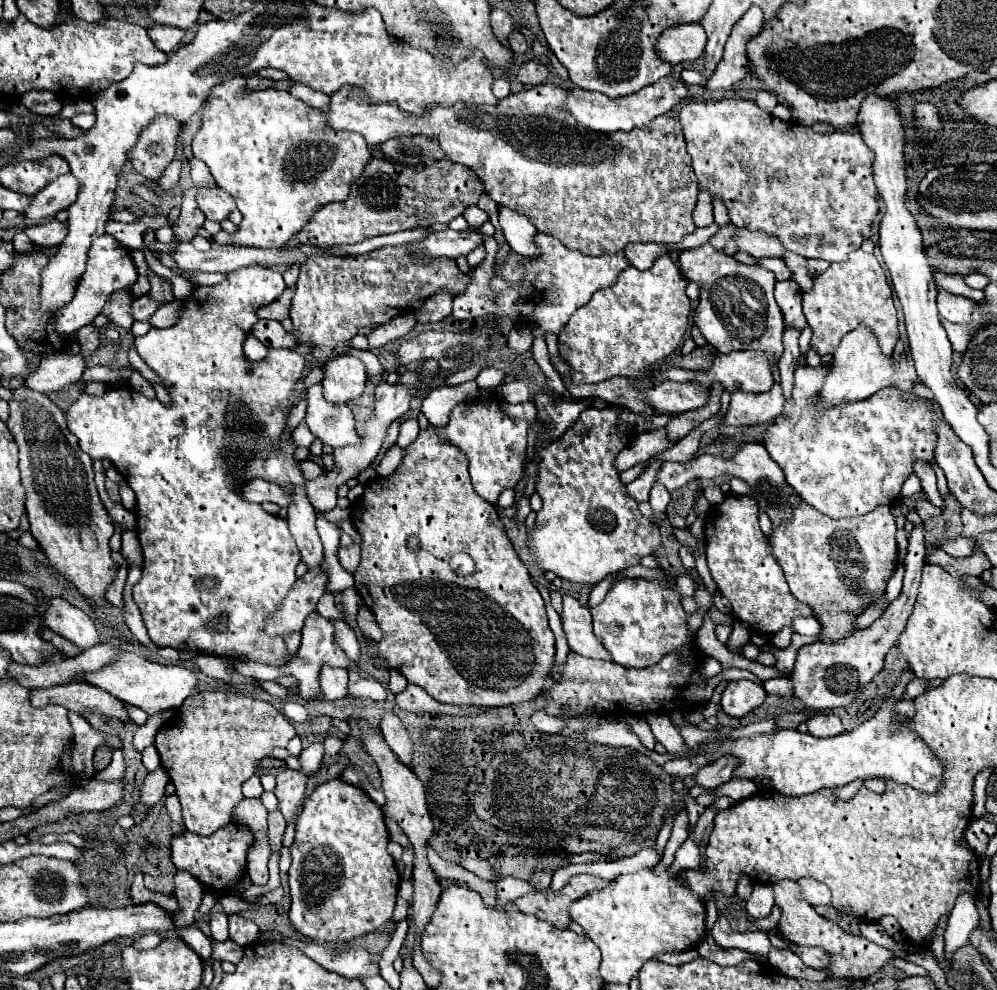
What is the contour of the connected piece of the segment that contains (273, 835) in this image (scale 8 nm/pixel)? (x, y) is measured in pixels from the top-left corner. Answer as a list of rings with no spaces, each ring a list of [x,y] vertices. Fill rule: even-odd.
[[[274,810],[268,814],[268,840],[270,840],[270,850],[276,852],[282,848],[282,834],[286,828],[286,820],[280,810]]]

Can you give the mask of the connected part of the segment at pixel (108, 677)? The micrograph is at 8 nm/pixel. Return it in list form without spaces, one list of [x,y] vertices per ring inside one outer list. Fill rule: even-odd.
[[[122,652],[112,664],[100,668],[98,672],[86,674],[86,682],[104,688],[112,696],[120,698],[126,704],[134,704],[142,708],[148,714],[156,714],[160,710],[168,710],[174,706],[180,706],[190,694],[196,692],[198,686],[198,674],[192,668],[186,666],[172,666],[172,664],[156,664],[146,658],[140,658],[138,654]]]

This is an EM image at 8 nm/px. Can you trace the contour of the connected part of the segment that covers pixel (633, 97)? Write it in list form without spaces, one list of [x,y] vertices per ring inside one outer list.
[[[666,76],[664,80],[658,80],[656,84],[650,84],[648,88],[642,88],[636,94],[630,94],[628,98],[618,98],[618,100],[610,100],[602,94],[594,94],[594,92],[584,92],[582,88],[568,88],[568,98],[566,98],[566,110],[570,112],[570,116],[576,118],[578,124],[590,128],[590,130],[600,130],[602,134],[612,134],[618,130],[632,130],[636,126],[644,126],[650,120],[654,120],[660,114],[670,112],[684,96],[686,96],[688,88],[684,86],[684,82],[674,80],[672,76]]]

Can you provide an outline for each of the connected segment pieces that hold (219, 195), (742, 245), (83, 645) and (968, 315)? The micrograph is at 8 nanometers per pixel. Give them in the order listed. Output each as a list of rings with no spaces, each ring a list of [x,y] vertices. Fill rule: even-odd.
[[[210,188],[210,190],[204,190],[204,194],[198,196],[198,206],[202,208],[202,212],[206,212],[208,220],[222,222],[236,208],[236,202],[224,190]]]
[[[736,228],[730,240],[736,242],[738,250],[744,250],[754,258],[782,258],[784,254],[780,240],[768,236],[766,232],[750,232],[746,228]]]
[[[62,598],[50,600],[50,610],[46,612],[46,626],[56,634],[68,638],[82,652],[102,642],[94,622],[82,610],[70,606]]]
[[[938,290],[936,302],[940,317],[950,322],[956,322],[956,324],[972,322],[972,312],[976,312],[976,308],[980,306],[978,302],[974,302],[966,296],[956,296],[946,290]]]

